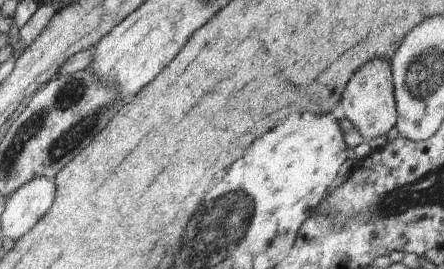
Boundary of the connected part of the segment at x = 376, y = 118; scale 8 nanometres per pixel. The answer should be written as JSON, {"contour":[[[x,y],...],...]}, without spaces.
{"contour":[[[380,59],[368,61],[366,65],[362,65],[354,73],[354,77],[348,81],[344,97],[342,97],[340,105],[334,109],[334,117],[339,120],[344,118],[350,120],[350,123],[356,127],[356,131],[366,139],[366,142],[387,135],[395,126],[398,117],[390,65]]]}

